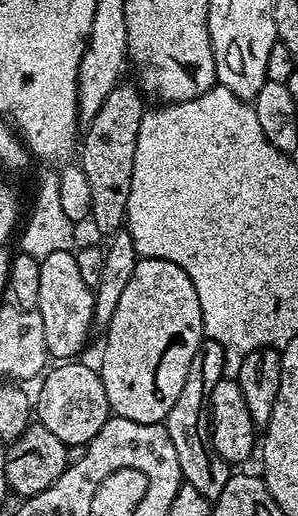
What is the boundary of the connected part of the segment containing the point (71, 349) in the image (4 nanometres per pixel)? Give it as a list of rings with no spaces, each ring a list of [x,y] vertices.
[[[55,251],[39,262],[40,295],[36,309],[43,316],[47,351],[54,359],[77,358],[94,325],[94,291],[91,282],[82,278],[74,256],[71,251]]]

